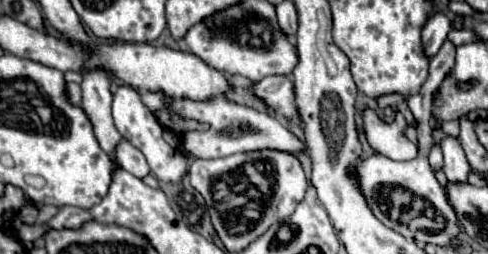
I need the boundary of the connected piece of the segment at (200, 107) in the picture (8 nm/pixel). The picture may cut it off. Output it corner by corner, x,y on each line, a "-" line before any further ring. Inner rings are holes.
146,91
140,93
140,99
150,111
162,111
168,109
172,115
178,115
180,119
194,119
198,123
208,123
210,129
206,131
188,131
182,133
180,143
188,157
196,159
216,159
216,157
228,157
234,153
252,153
256,149
276,149
286,151
292,155
300,155
306,149
306,143
298,139
292,131
288,131
284,125
280,125
278,119
272,115
266,115
262,111
256,111
246,105
238,105
224,95
216,95
208,101
192,101
192,99
172,99
166,97
160,91

